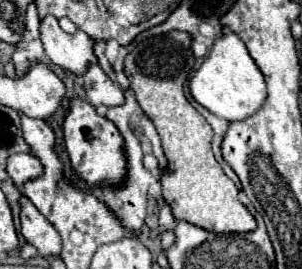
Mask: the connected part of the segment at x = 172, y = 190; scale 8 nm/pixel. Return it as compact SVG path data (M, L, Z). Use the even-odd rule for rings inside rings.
M171 31L139 41L125 57L125 75L131 83L131 91L143 113L153 121L169 161L161 177L161 195L177 221L187 221L213 233L247 233L255 229L255 219L237 199L239 189L221 171L211 153L213 131L209 123L183 95L183 85L195 65L189 43L191 37L187 33Z

